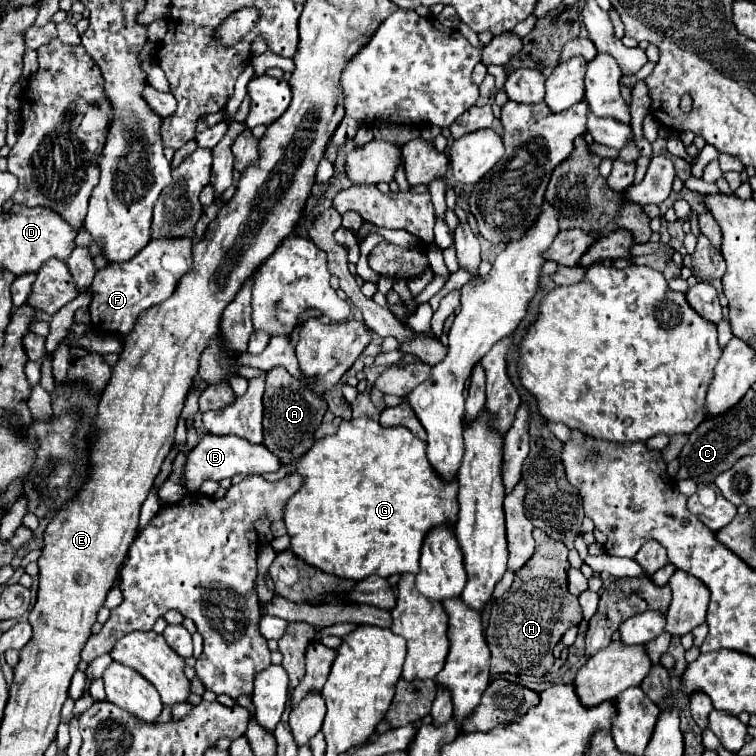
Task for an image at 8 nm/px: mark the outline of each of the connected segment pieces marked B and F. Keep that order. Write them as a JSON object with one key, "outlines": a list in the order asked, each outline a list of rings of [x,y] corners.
{"outlines":[[[[204,435],[200,443],[188,453],[188,465],[186,465],[186,483],[190,491],[198,491],[200,483],[204,479],[212,481],[222,481],[226,477],[234,477],[236,473],[242,475],[266,475],[266,473],[276,473],[282,467],[280,459],[264,445],[252,445],[242,437],[236,435]]],[[[174,237],[174,239],[152,239],[134,259],[126,263],[108,265],[96,273],[92,283],[92,303],[90,319],[98,331],[128,335],[140,315],[164,303],[176,291],[176,285],[182,275],[192,269],[192,239]]]]}

